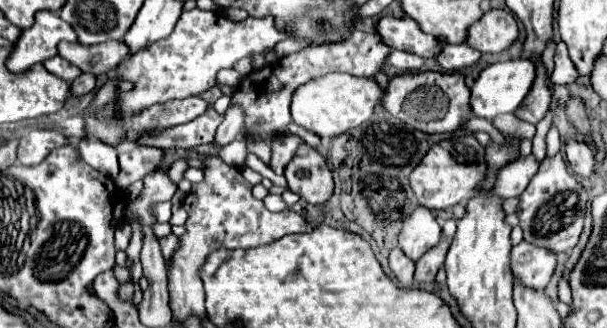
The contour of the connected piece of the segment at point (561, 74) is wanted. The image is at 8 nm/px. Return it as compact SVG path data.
M559 42L557 52L555 52L555 68L551 74L551 82L553 84L571 84L577 78L579 78L579 72L567 54L567 46L563 42Z

